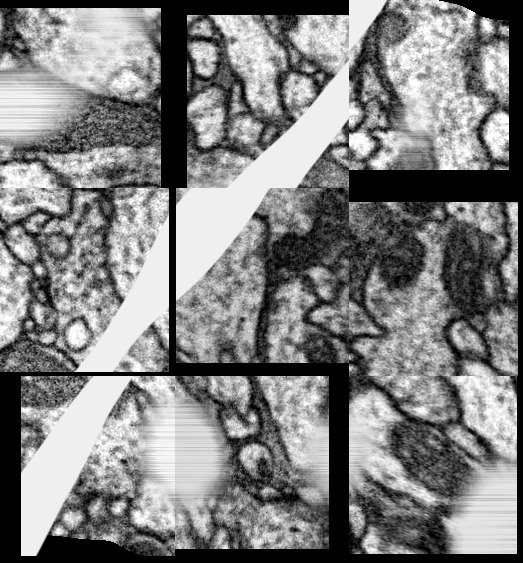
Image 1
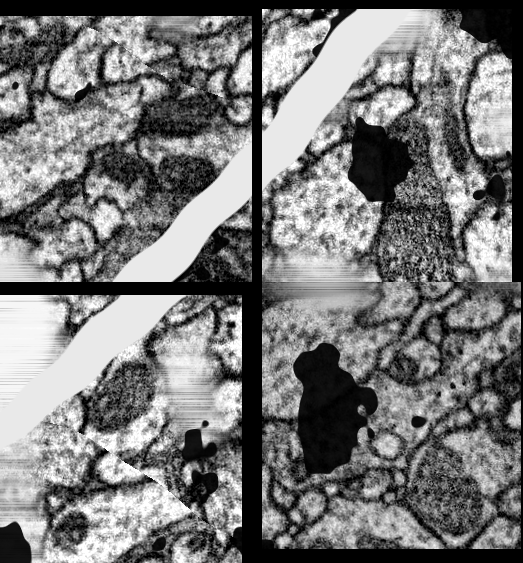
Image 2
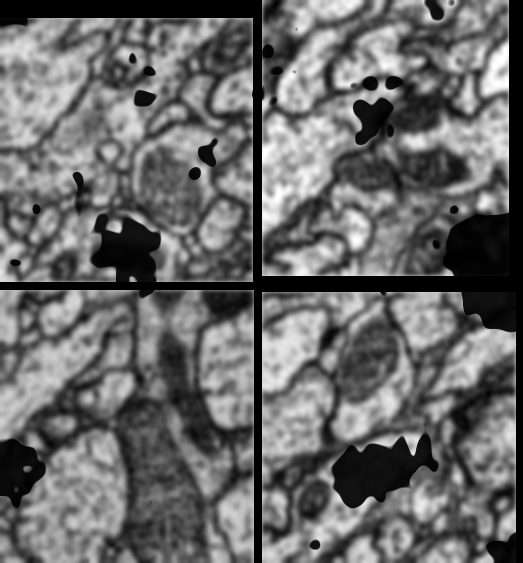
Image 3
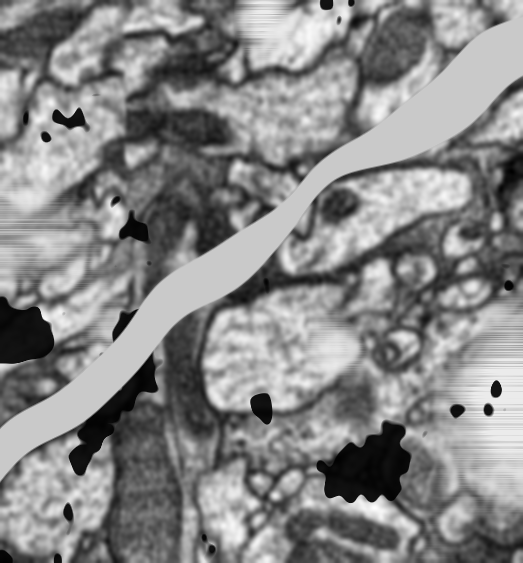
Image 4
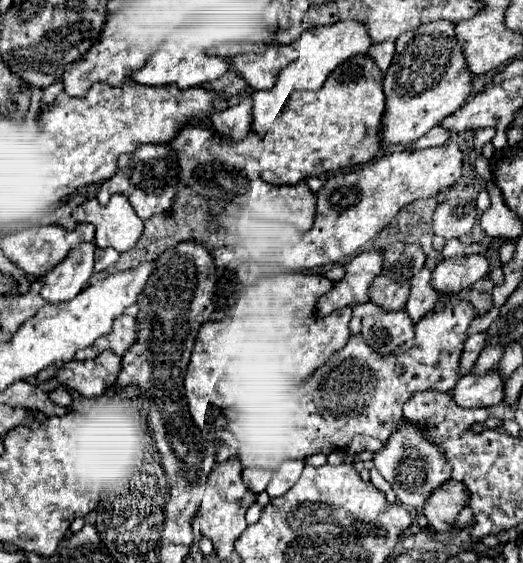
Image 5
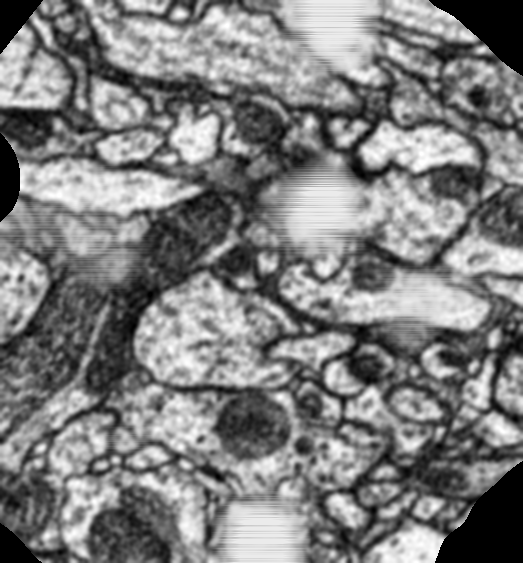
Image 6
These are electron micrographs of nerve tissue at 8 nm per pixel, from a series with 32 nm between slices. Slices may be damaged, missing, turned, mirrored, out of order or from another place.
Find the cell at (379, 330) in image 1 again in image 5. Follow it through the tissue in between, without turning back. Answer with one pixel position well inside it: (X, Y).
(289, 205)

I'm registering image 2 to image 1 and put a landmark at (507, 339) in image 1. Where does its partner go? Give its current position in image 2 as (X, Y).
(209, 50)

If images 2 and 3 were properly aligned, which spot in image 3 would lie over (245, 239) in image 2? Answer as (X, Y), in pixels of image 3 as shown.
(463, 204)

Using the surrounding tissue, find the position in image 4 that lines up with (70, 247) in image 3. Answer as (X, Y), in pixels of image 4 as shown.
(307, 511)

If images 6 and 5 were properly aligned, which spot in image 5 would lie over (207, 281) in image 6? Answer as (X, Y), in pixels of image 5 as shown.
(216, 329)

